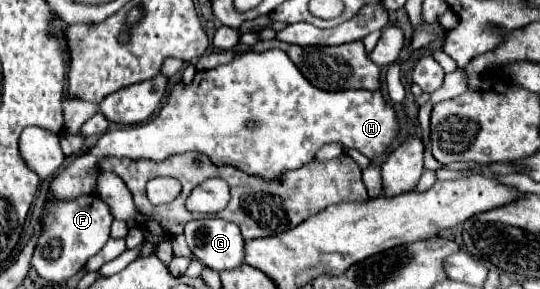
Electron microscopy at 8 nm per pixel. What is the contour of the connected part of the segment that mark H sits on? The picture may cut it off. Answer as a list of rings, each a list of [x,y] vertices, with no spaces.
[[[245,50],[235,54],[235,58],[227,64],[221,64],[207,72],[197,72],[193,82],[185,88],[181,82],[171,90],[165,106],[159,110],[159,116],[151,118],[143,126],[119,128],[105,132],[99,142],[83,156],[73,160],[55,180],[49,190],[55,198],[75,198],[79,194],[91,194],[95,190],[95,182],[99,176],[99,160],[105,156],[125,156],[125,158],[149,158],[149,160],[165,160],[173,154],[197,150],[211,158],[215,164],[229,164],[243,170],[249,176],[259,176],[263,180],[275,180],[289,170],[297,170],[311,162],[317,150],[329,142],[341,142],[345,148],[355,148],[365,154],[369,160],[379,158],[393,138],[399,132],[395,110],[383,100],[383,94],[369,90],[343,90],[343,92],[325,92],[309,84],[297,66],[287,58],[283,50],[267,50],[253,52]]]

